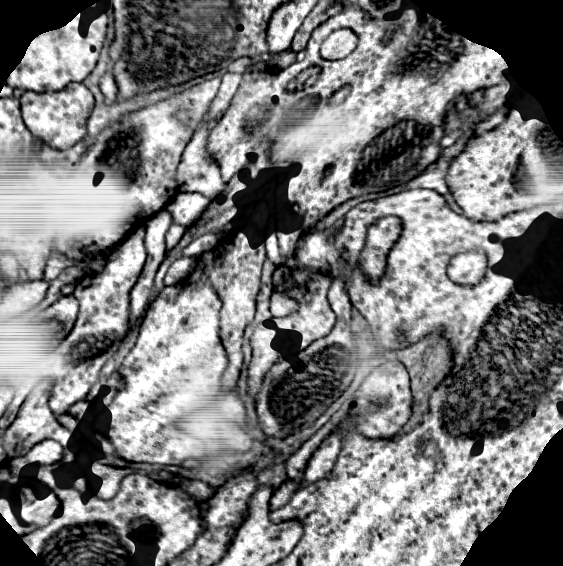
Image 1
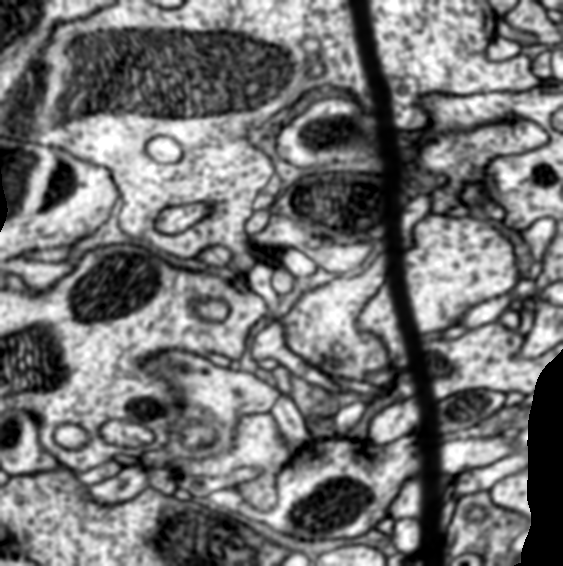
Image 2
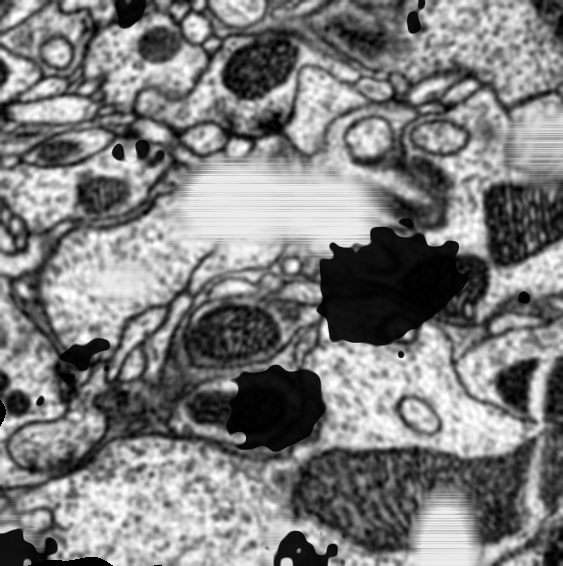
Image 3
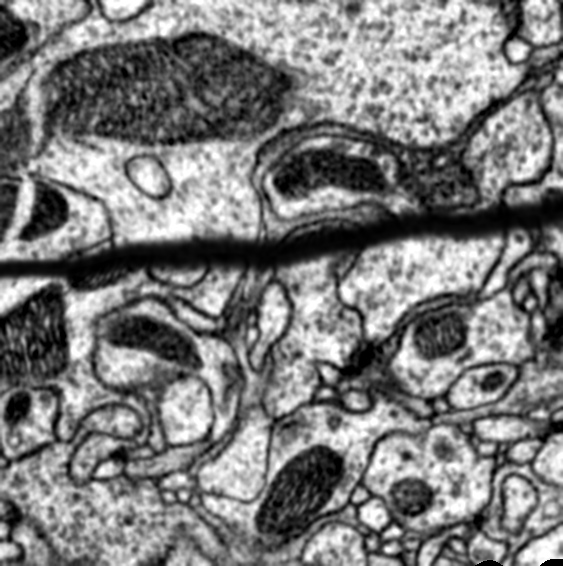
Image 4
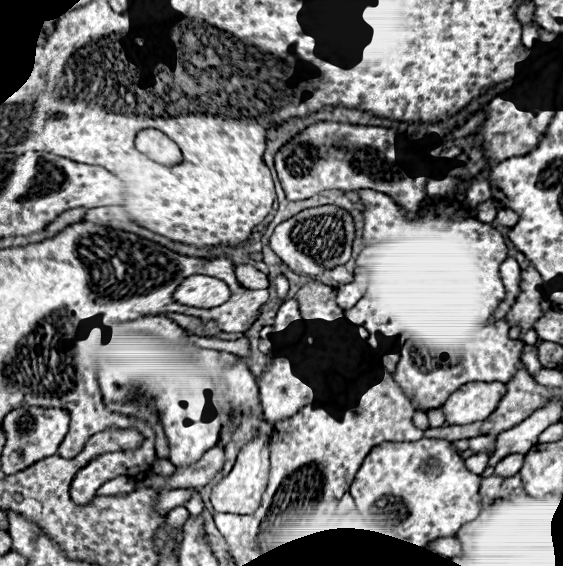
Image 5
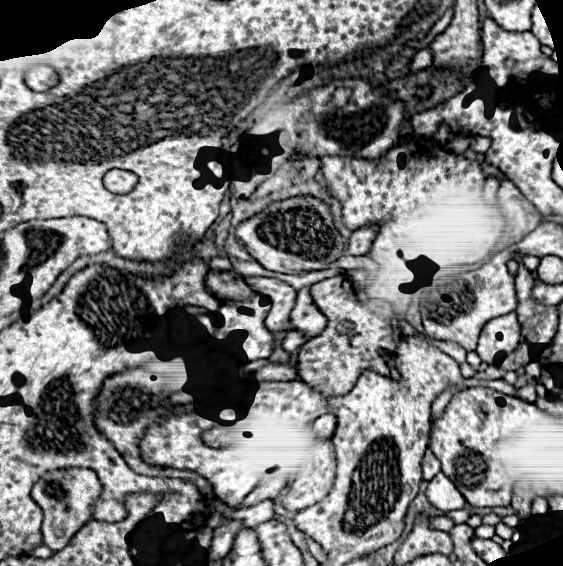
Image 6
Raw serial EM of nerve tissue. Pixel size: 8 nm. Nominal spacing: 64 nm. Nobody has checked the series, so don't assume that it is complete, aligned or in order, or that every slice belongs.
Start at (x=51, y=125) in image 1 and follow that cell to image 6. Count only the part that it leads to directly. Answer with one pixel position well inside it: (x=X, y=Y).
(x=423, y=540)

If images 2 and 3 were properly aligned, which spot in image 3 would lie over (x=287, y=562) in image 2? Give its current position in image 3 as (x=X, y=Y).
(x=290, y=18)

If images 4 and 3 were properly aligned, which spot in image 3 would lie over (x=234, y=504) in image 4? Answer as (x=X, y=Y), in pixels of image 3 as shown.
(x=326, y=64)

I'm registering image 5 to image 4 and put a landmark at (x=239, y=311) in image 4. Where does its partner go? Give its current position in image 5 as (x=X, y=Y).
(x=252, y=329)

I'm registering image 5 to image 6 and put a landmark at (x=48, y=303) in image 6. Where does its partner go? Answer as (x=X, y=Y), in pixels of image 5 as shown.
(x=41, y=235)

